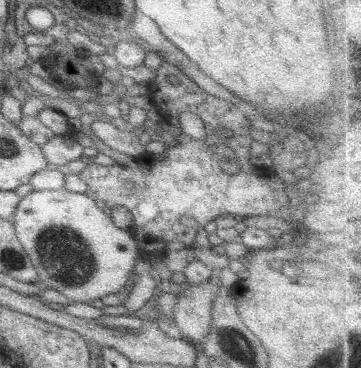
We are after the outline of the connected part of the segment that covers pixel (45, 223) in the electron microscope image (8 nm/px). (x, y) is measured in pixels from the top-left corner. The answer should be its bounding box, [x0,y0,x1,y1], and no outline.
[9,188,139,304]

